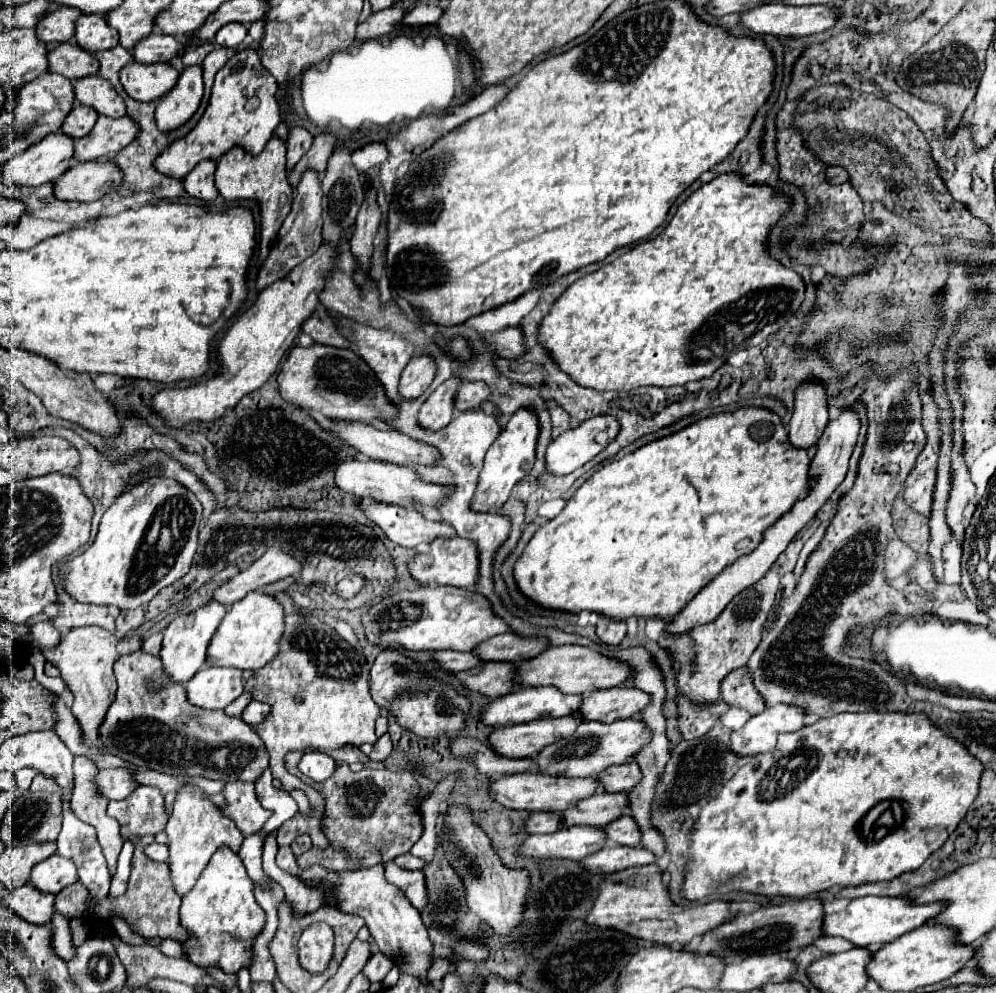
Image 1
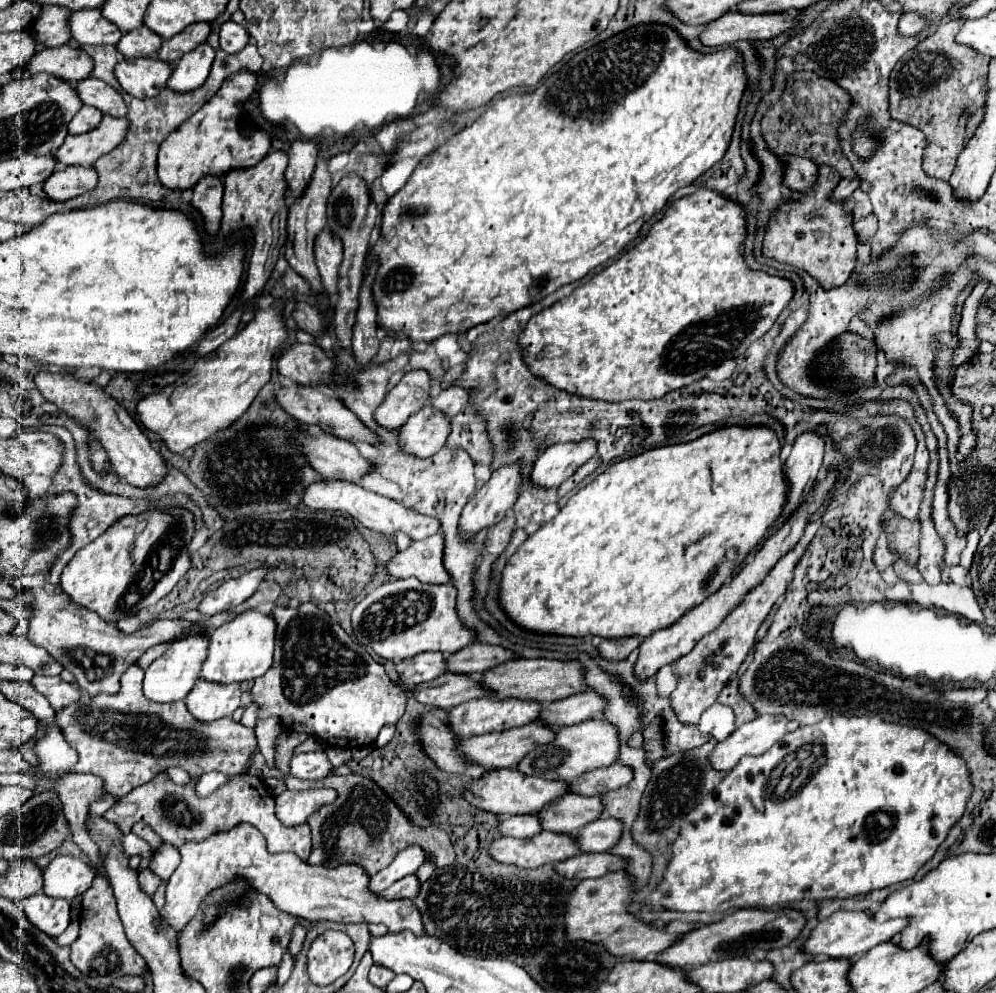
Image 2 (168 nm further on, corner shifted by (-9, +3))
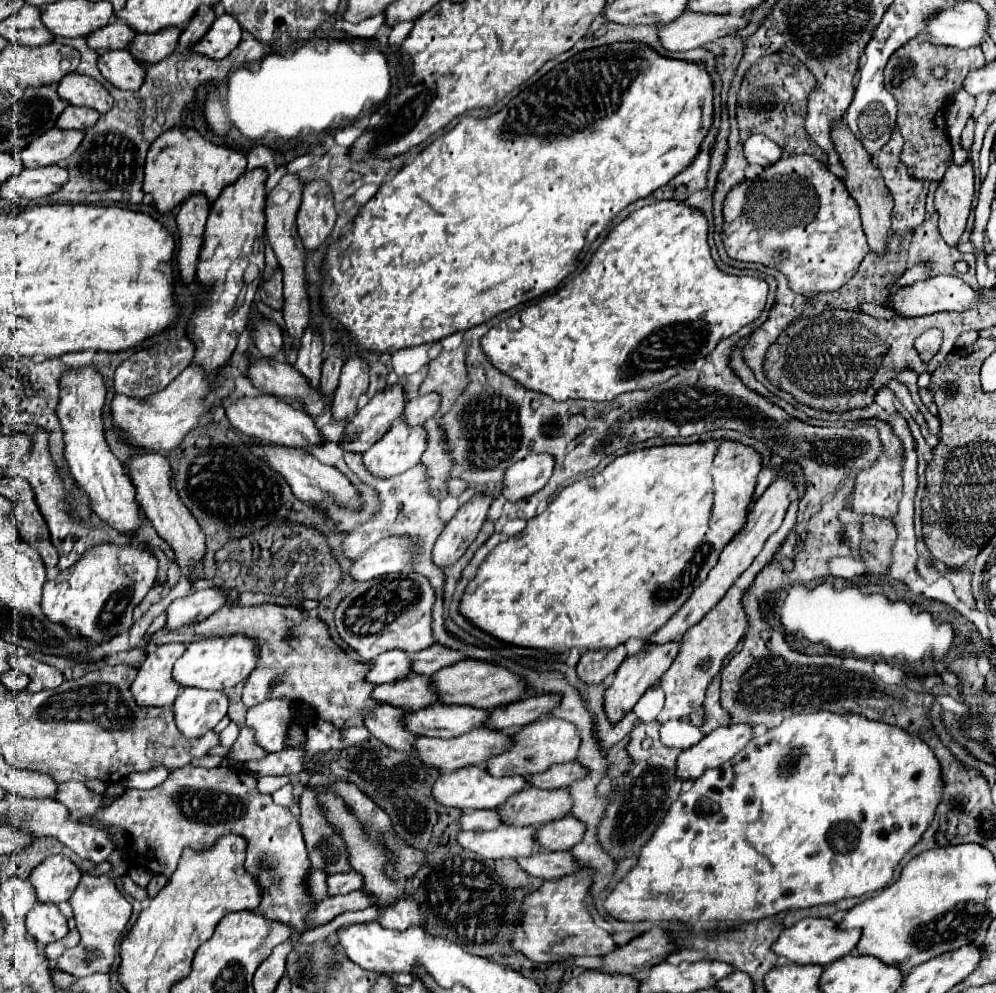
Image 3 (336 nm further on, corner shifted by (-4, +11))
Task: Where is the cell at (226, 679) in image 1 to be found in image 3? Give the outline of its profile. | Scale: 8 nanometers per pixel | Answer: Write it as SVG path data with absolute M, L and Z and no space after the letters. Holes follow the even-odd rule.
M181 689L173 705L177 729L183 737L197 739L227 715L227 707L227 695L221 691Z

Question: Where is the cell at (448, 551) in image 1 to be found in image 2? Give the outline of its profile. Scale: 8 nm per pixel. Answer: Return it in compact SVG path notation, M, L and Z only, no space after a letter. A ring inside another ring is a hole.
M436 533L414 541L408 549L396 553L388 563L388 573L396 579L416 577L422 583L452 583L444 567L444 535Z

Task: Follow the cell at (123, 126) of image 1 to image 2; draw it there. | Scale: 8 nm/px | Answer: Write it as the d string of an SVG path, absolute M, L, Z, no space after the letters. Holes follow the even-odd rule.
M104 115L98 129L84 135L68 135L64 145L54 153L62 165L92 167L100 157L114 151L128 133L128 119Z

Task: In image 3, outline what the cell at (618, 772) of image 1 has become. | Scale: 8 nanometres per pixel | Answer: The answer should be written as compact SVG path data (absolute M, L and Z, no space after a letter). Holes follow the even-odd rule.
M571 761L571 763L551 765L547 771L527 777L527 783L539 789L565 789L567 785L581 779L583 775L585 775L585 769L577 761Z

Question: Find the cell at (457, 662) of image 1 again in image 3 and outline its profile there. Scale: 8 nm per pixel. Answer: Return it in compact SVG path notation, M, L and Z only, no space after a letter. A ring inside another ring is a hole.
M389 651L383 653L379 657L375 657L373 661L369 661L369 673L365 675L365 681L373 683L373 685L381 685L381 683L389 683L395 681L399 677L409 675L409 653L401 653L401 651Z

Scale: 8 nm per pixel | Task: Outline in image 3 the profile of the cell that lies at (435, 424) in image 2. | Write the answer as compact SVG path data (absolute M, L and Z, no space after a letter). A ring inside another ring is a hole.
M405 421L395 423L369 451L363 453L363 465L367 467L367 471L379 479L389 479L395 477L399 473L405 473L407 469L415 467L423 455L427 447L427 439L425 439L425 429L423 427L407 427Z

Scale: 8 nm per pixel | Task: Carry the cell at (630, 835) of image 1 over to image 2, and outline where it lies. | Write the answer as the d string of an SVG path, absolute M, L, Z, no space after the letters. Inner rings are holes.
M600 817L598 821L586 825L576 837L580 849L586 853L610 851L622 837L622 821L614 817Z

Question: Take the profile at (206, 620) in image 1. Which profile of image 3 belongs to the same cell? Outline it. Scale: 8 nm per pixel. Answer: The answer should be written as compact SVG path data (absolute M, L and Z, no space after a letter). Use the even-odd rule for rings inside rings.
M181 643L151 645L145 663L141 665L135 681L131 683L131 693L141 707L171 707L179 685L171 677L175 661L185 653Z

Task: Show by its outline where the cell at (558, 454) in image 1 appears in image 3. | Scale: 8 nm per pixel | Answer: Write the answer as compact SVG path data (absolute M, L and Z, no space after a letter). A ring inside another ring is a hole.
M531 453L529 457L513 463L505 471L501 495L513 503L521 501L543 489L551 473L553 473L553 457Z

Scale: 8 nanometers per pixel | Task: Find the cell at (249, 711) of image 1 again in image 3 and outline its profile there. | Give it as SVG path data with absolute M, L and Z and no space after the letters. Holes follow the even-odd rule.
M229 723L227 729L223 729L223 731L219 733L219 745L223 745L223 747L231 747L231 745L235 743L237 735L239 735L239 727L237 727L235 723Z

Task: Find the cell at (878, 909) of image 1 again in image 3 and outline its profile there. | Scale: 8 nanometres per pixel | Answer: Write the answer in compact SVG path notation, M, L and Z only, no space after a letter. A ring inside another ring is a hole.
M807 917L807 919L801 919L799 923L795 923L793 927L783 929L779 939L773 943L773 953L781 955L797 965L823 965L825 967L827 963L833 963L833 961L849 955L857 945L857 937L861 937L861 933L857 933L857 929L841 931L841 929L837 929L837 925L831 919Z

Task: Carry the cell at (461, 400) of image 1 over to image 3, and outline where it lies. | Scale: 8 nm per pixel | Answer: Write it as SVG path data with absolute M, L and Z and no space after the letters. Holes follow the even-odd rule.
M427 393L411 399L405 405L403 411L403 421L407 425L423 425L427 419L431 419L439 411L439 395L437 393Z

